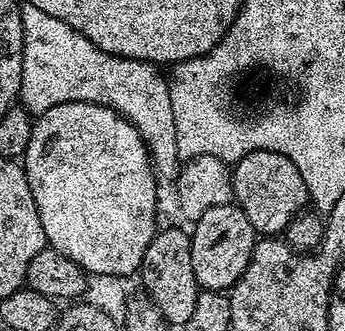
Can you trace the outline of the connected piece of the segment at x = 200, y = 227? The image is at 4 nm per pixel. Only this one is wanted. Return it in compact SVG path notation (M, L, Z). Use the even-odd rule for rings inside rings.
M232 203L206 209L191 228L192 260L194 277L205 291L227 292L242 277L246 265L252 259L252 250L258 238L256 230L250 225L246 213Z

